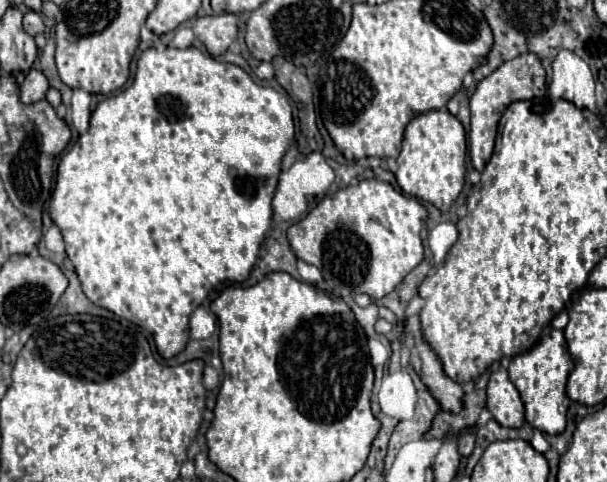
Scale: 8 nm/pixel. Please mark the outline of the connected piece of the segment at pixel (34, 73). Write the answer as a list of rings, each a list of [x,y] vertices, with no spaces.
[[[32,68],[28,72],[24,84],[20,86],[20,98],[22,98],[22,102],[26,102],[26,104],[38,102],[38,100],[42,100],[46,96],[46,92],[48,92],[48,80],[46,80],[46,76],[40,70]]]

